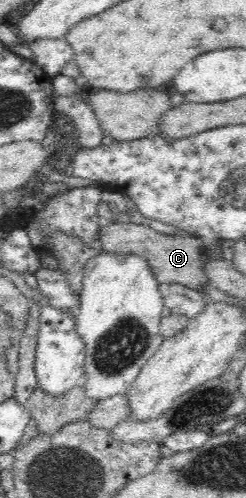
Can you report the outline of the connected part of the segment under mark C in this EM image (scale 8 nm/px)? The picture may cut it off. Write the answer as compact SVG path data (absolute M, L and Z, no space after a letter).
M115 220L113 223L104 222L100 226L98 246L104 253L142 255L152 267L158 282L183 284L198 291L202 291L206 284L211 284L204 271L204 264L212 258L220 260L227 258L230 251L230 248L222 247L222 240L219 239L164 234L151 229L147 224L123 223Z

